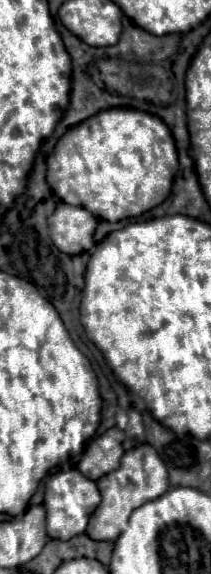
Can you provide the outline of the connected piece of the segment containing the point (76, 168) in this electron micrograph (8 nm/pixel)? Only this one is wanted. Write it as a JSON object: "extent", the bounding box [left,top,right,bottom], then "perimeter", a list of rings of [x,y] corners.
{"extent":[46,109,178,221],"perimeter":[[[107,109],[107,111],[101,111],[99,115],[93,115],[91,119],[85,119],[83,123],[71,127],[55,145],[53,153],[50,153],[47,157],[47,175],[46,180],[53,189],[53,193],[57,197],[61,197],[65,203],[69,205],[79,205],[79,207],[85,207],[87,211],[91,211],[95,217],[99,219],[107,219],[107,221],[121,221],[125,217],[137,217],[145,211],[149,211],[151,207],[163,203],[163,199],[169,195],[169,191],[172,190],[174,181],[175,169],[178,168],[178,154],[175,145],[174,138],[167,125],[158,117],[153,117],[145,111],[135,111],[135,109]]]}

